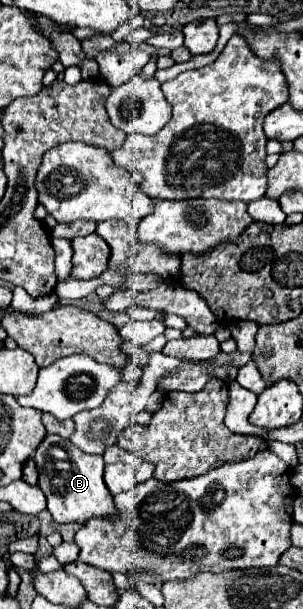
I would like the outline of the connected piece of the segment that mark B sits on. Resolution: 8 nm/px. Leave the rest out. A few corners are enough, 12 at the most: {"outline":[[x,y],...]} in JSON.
{"outline":[[45,434],[33,456],[55,522],[117,514],[103,456]]}

